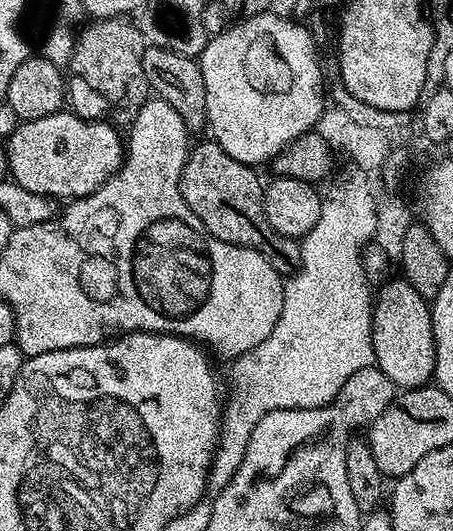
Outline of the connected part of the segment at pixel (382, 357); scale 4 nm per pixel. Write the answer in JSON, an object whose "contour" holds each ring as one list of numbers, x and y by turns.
{"contour":[[404,276,393,278,373,303,373,357,382,375,394,387,424,386,437,368,437,342,433,338,433,311,430,303]]}

